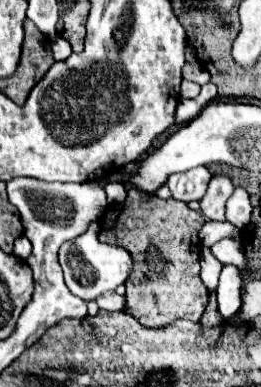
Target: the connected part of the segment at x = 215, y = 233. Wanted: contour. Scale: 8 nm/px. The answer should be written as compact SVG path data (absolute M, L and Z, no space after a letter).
M209 220L203 224L201 232L199 232L199 238L205 246L213 246L215 240L221 240L221 238L231 238L235 242L241 241L241 230L237 226L233 226L231 222L215 222L215 220Z

